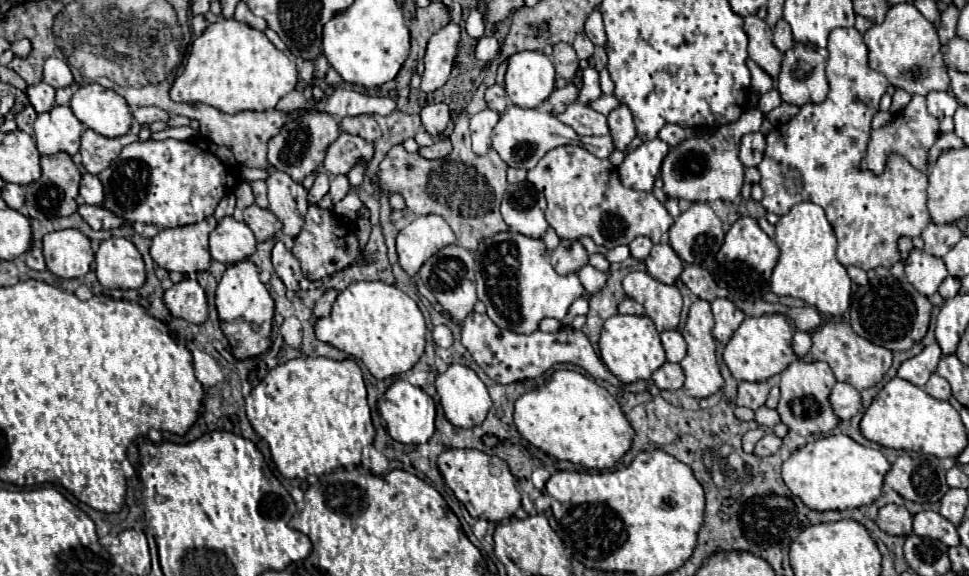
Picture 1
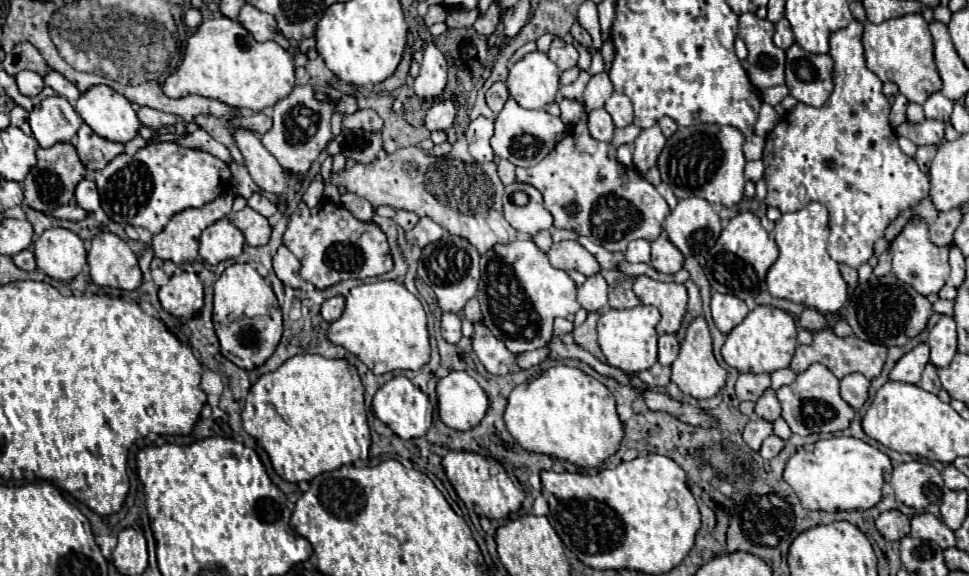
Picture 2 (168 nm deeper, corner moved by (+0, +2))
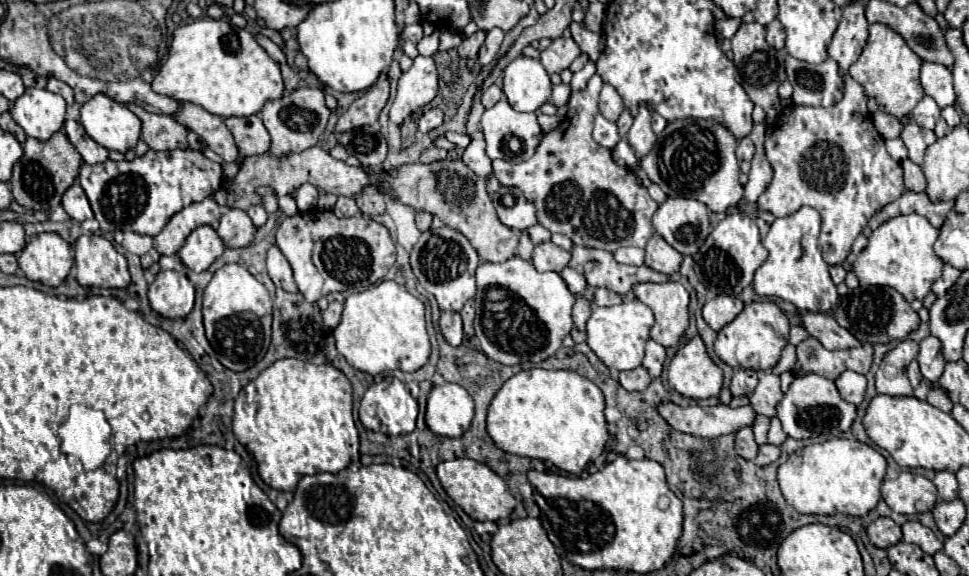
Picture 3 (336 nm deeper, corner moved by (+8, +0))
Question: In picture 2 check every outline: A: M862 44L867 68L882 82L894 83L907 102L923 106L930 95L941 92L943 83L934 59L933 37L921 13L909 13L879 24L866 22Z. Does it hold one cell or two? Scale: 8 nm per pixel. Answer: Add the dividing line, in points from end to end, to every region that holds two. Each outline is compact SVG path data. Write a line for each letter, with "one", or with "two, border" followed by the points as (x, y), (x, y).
A: one

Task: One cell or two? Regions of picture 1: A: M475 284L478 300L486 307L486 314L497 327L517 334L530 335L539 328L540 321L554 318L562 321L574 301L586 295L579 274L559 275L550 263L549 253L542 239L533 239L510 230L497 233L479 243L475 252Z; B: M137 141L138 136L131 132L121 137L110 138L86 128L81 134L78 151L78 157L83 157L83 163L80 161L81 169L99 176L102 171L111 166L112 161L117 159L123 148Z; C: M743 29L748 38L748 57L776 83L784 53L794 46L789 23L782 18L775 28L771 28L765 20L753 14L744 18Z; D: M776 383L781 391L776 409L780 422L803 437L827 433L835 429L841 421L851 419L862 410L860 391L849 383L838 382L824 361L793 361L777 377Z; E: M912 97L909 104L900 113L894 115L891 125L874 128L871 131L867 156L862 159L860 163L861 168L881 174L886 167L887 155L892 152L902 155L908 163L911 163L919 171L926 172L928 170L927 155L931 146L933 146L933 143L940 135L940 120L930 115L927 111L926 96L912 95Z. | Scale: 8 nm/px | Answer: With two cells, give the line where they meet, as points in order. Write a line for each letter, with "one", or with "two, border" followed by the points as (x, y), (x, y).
A: one
B: one
C: two, border (774, 28), (772, 42), (783, 53)
D: two, border (837, 381), (831, 389), (829, 402), (832, 410), (842, 420)
E: one

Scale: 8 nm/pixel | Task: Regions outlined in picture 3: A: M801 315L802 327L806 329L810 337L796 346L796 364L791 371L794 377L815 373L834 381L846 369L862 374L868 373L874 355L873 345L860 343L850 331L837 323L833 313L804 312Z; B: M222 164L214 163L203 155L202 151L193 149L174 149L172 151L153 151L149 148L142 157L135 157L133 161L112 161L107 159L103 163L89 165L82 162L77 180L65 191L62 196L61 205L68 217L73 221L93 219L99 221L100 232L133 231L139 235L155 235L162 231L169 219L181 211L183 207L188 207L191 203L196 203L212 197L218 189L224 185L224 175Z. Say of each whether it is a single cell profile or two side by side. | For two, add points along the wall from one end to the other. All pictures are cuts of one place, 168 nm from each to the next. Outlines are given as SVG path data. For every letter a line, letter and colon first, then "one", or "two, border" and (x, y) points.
A: two, border (810, 336), (814, 336), (829, 349), (853, 348), (861, 344)
B: two, border (77, 179), (86, 198), (94, 216)

